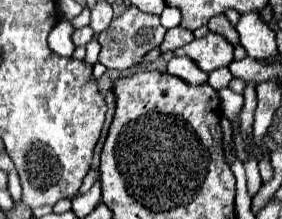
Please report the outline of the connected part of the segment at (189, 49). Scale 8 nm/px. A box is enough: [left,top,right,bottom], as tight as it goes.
[174,32,232,72]

